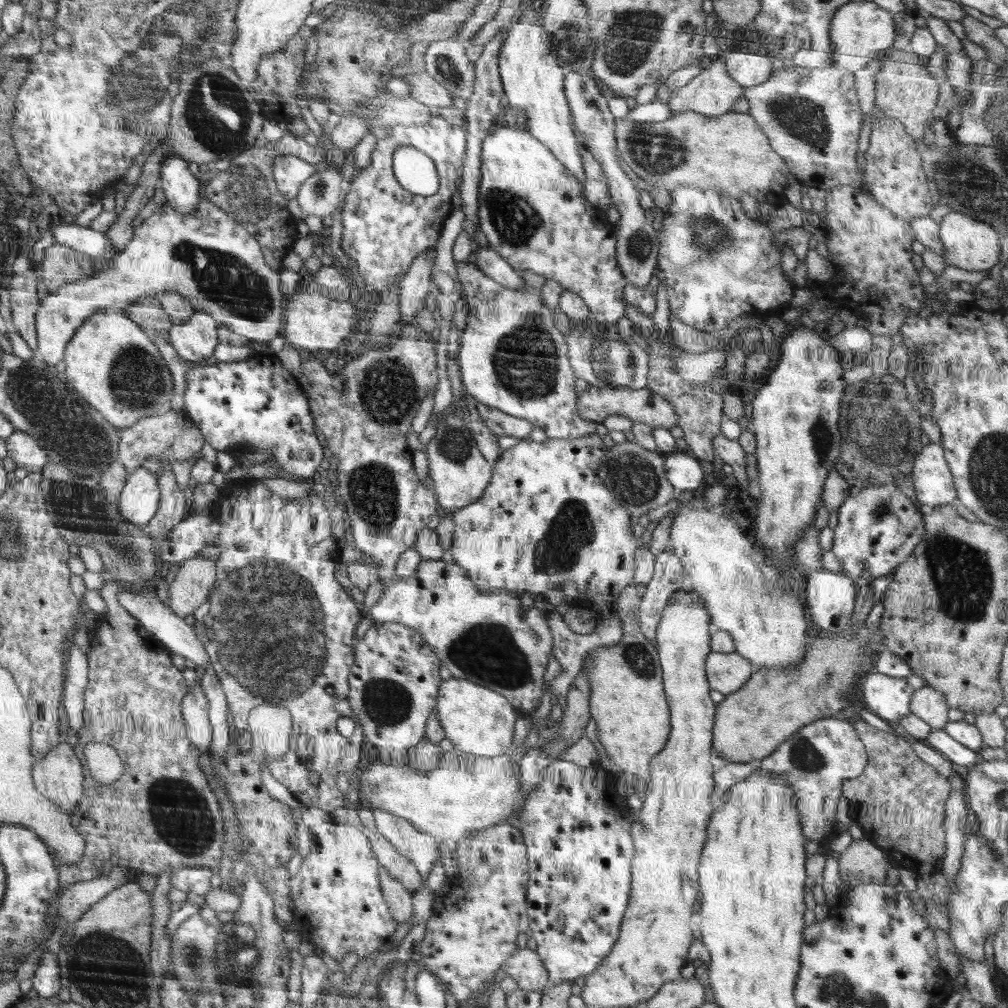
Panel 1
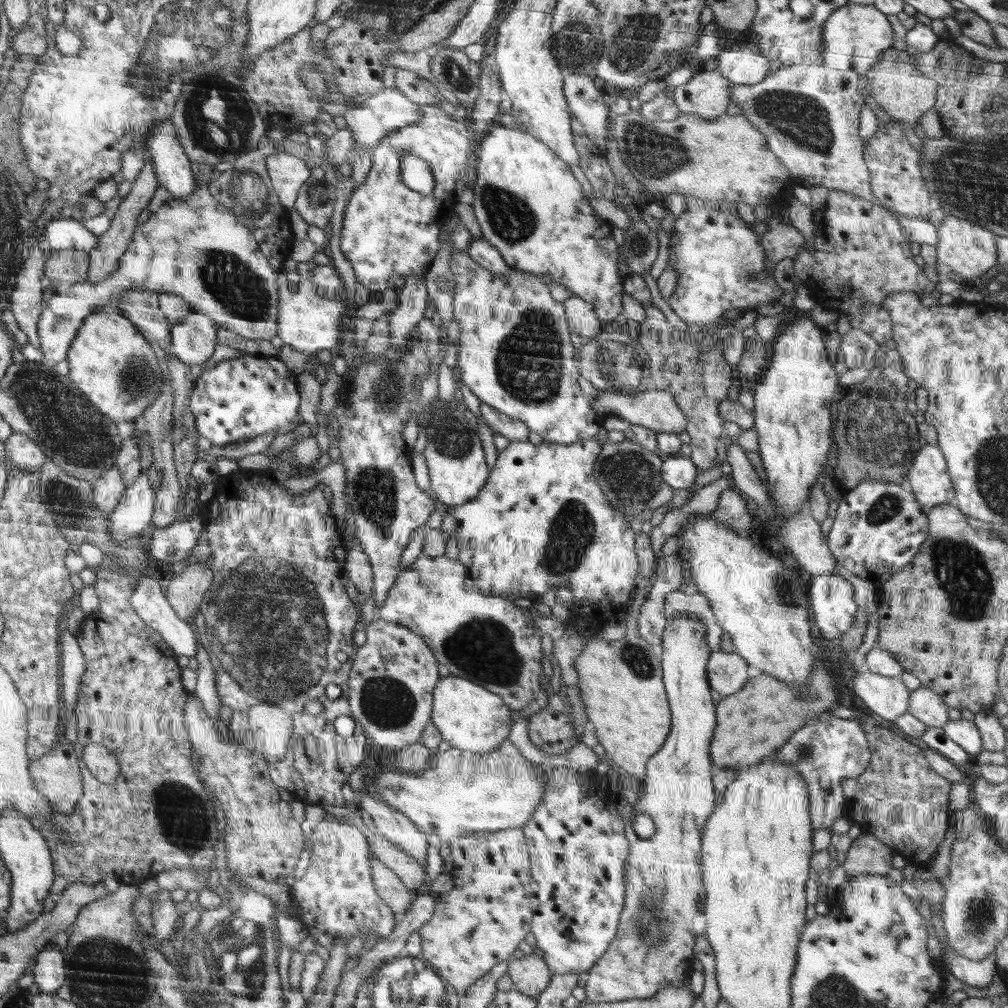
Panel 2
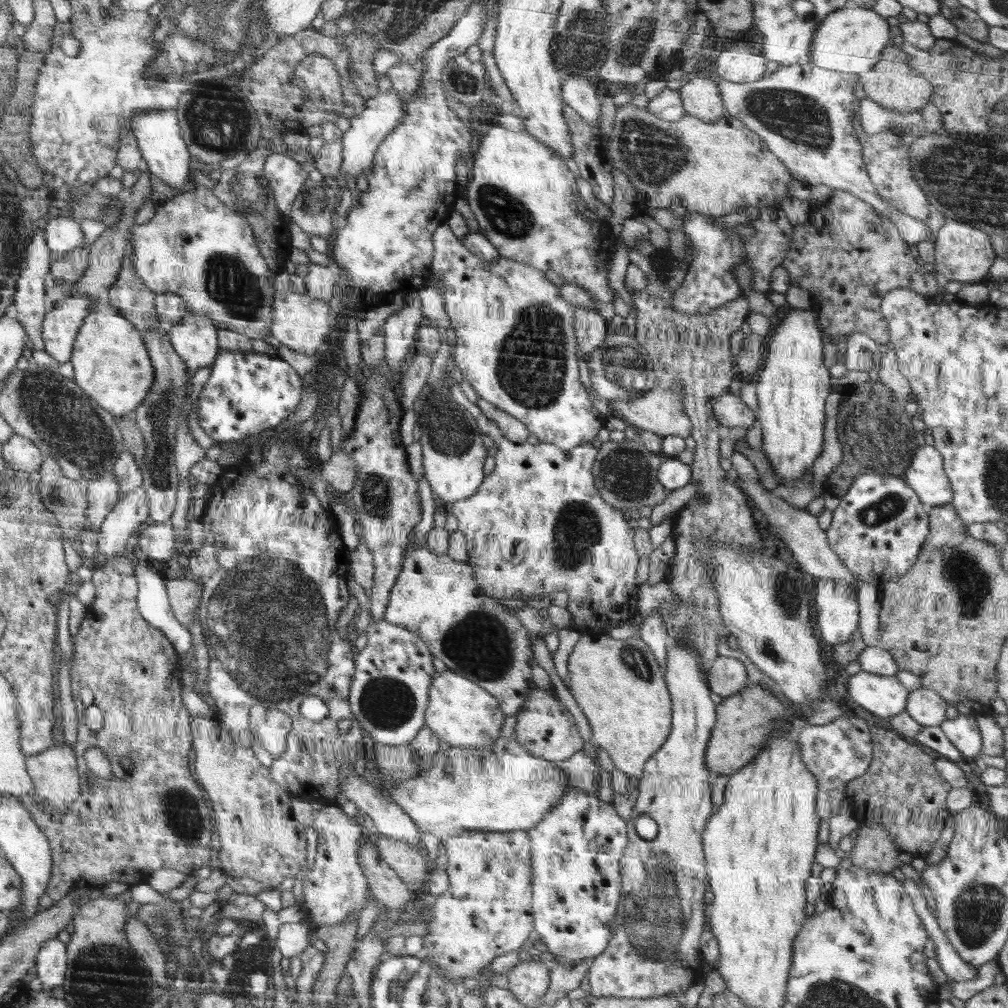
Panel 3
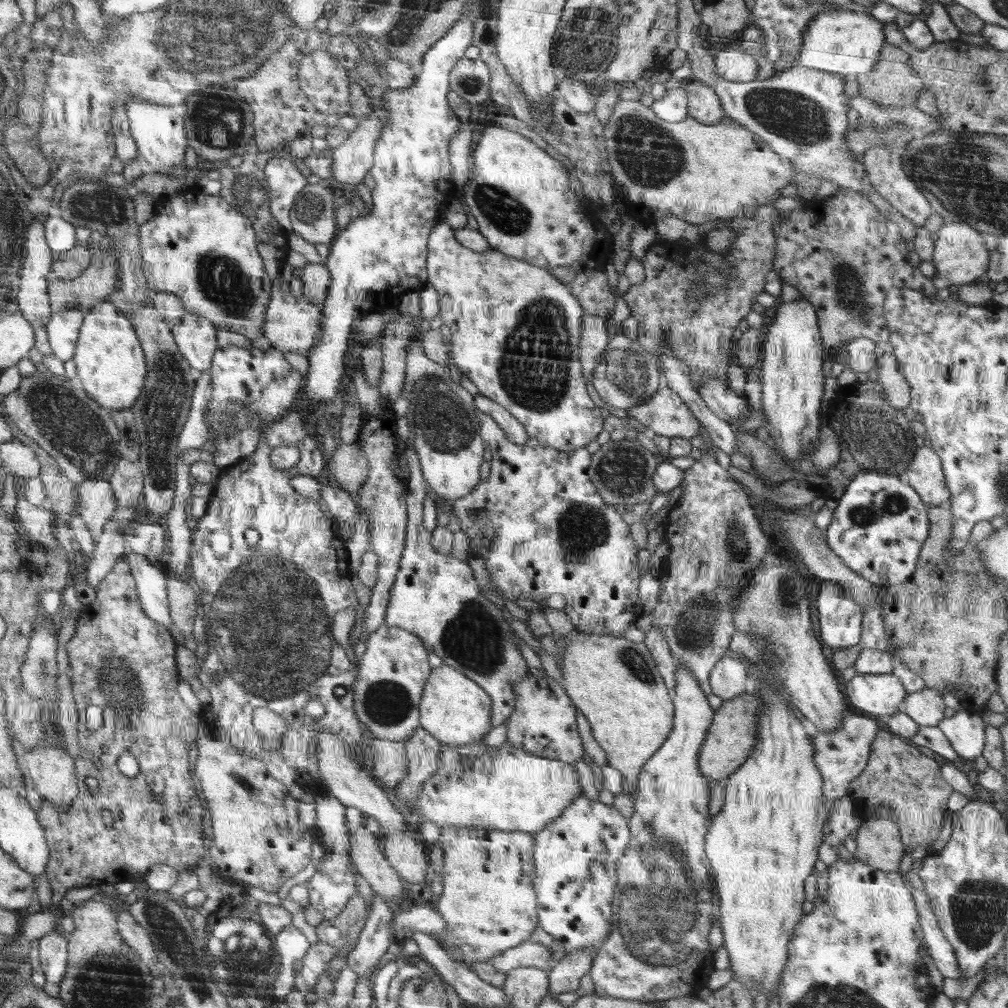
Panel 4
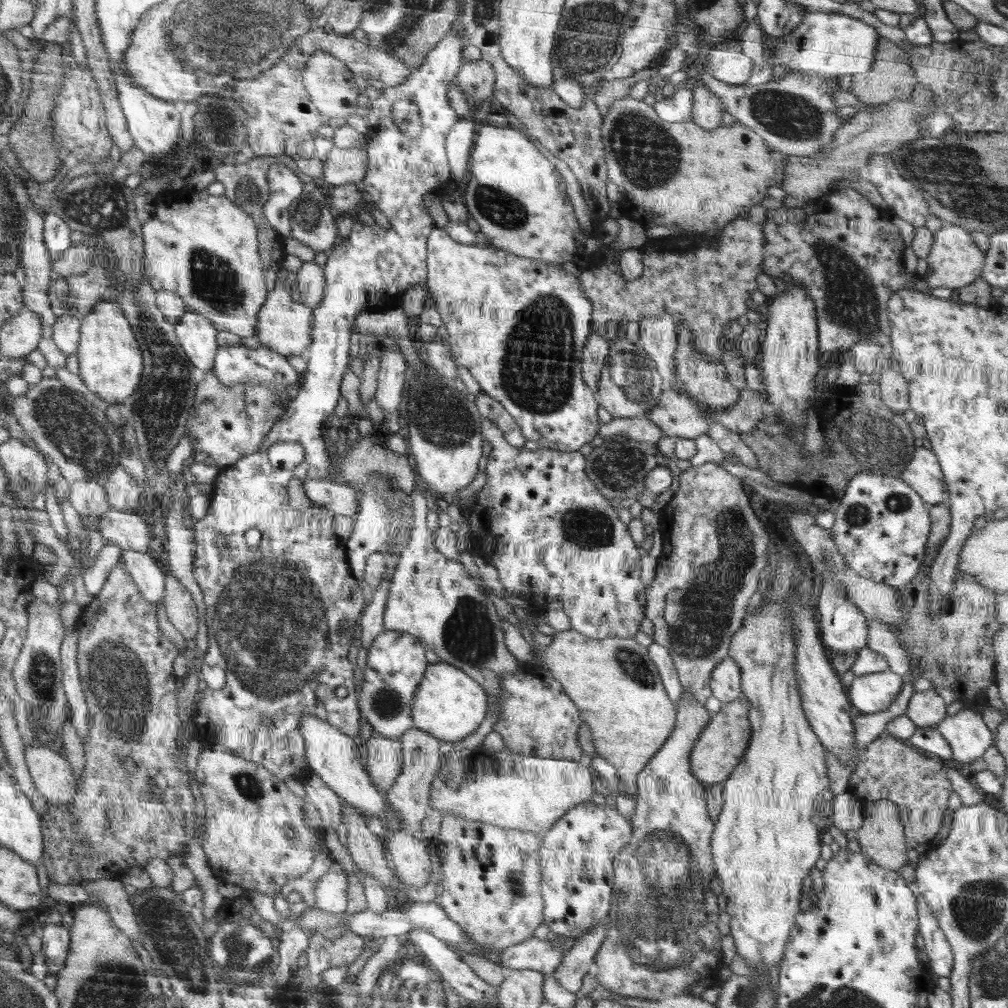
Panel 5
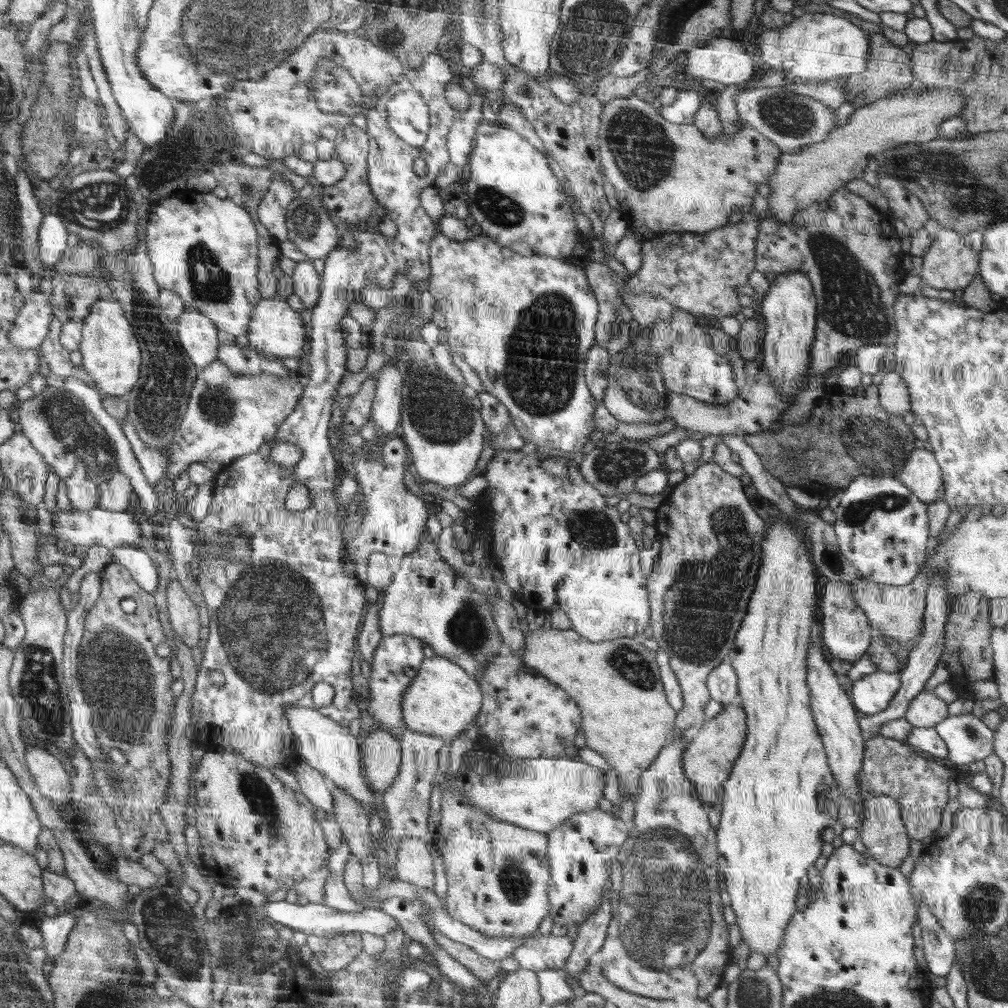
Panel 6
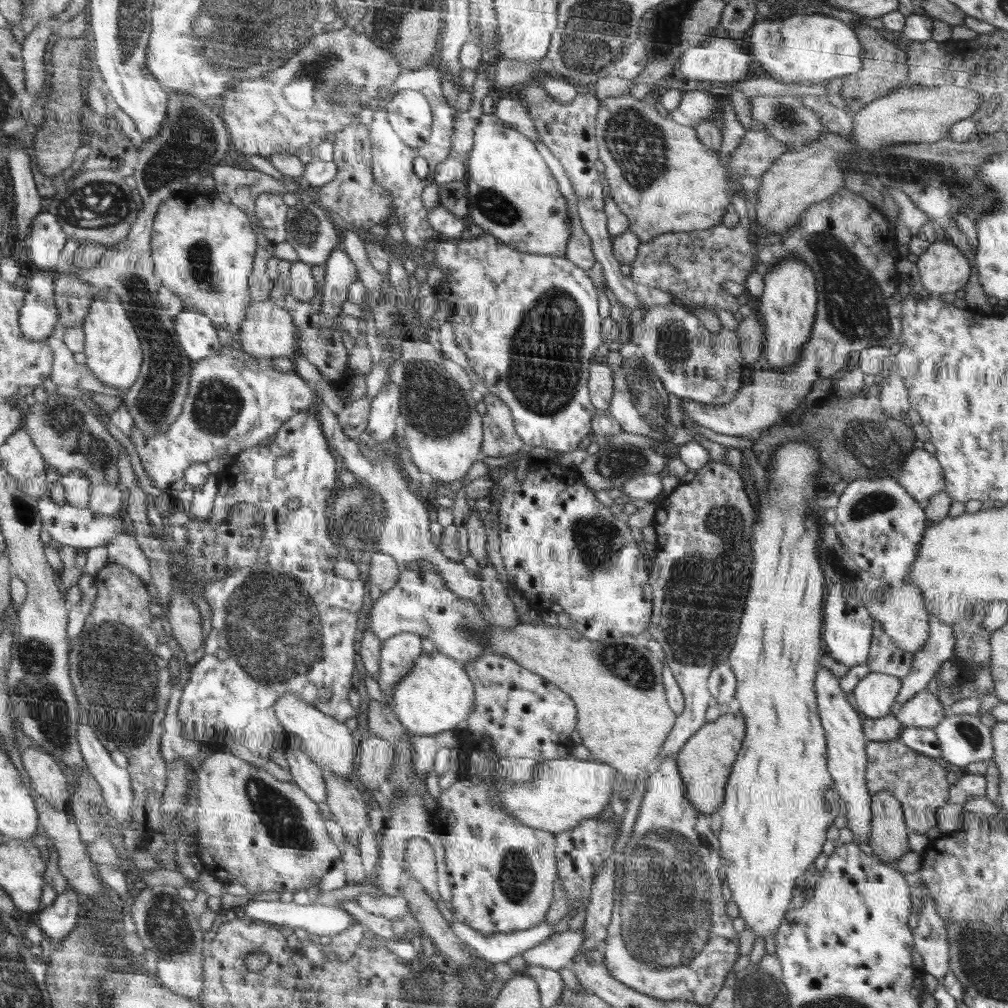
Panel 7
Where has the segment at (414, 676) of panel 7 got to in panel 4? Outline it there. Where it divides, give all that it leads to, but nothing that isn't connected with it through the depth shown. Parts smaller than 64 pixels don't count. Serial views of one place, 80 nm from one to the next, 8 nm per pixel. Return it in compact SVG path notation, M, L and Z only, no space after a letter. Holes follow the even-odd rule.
M442 665L430 674L430 684L426 685L426 696L422 699L422 728L435 736L442 743L451 747L461 747L472 742L482 742L486 735L496 726L491 726L491 696L476 681L470 680L464 673L455 668Z

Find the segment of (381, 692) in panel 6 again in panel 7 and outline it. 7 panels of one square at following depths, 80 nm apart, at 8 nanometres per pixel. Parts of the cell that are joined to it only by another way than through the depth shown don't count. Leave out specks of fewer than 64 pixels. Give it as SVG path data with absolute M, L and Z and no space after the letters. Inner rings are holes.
M402 632L400 635L391 637L383 642L380 655L380 668L378 684L386 694L381 703L390 710L389 702L392 700L392 689L396 683L409 674L412 665L420 650L420 636L412 632Z

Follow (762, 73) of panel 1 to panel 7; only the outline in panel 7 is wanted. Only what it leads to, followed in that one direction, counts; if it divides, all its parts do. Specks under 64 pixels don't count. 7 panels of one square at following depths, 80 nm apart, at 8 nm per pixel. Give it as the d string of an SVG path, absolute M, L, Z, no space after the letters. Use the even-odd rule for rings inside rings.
M715 37L690 48L682 55L682 64L677 66L682 75L696 82L716 82L724 88L748 77L755 61L729 39Z

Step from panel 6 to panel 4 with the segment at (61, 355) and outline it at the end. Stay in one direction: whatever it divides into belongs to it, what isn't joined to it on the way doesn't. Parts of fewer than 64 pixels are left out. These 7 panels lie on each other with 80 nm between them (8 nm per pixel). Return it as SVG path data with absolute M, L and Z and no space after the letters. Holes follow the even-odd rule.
M32 222L30 224L30 236L26 240L26 256L24 256L24 264L22 264L19 270L20 280L20 292L15 296L16 304L19 306L19 310L32 325L35 334L35 343L33 348L40 351L43 356L52 355L52 347L50 346L47 337L47 324L50 320L51 311L48 298L48 274L52 270L52 263L54 261L54 254L50 250L48 243L45 239L45 226L42 226L40 222Z

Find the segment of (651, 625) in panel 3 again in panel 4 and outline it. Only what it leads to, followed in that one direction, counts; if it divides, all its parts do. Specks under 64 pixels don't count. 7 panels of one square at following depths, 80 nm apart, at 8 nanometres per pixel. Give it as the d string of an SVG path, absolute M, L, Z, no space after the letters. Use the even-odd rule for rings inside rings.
M654 627L645 633L646 639L644 644L649 647L649 651L653 655L653 659L657 663L661 676L665 677L666 688L669 688L669 695L674 696L676 686L676 660L670 652L666 637L662 635L662 629Z

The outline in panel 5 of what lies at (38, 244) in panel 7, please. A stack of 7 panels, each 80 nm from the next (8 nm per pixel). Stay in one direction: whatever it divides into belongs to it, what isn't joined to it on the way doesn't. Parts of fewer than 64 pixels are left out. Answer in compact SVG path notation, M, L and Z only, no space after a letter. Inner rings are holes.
M46 214L43 217L43 243L48 249L50 260L58 260L63 252L71 247L71 234L73 230L65 223L65 220L56 214Z

